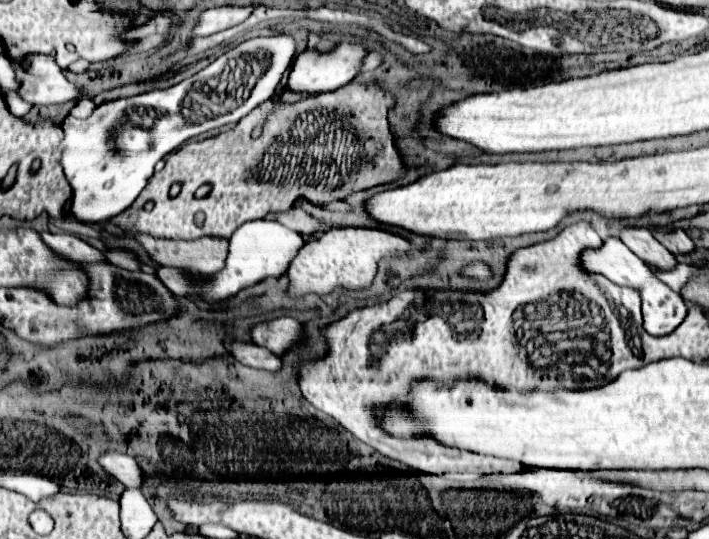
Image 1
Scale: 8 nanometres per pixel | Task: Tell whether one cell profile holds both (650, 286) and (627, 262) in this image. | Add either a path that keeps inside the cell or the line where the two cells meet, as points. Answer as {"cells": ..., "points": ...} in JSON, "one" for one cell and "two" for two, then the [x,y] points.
{"cells":"one","points":[[640,273]]}

